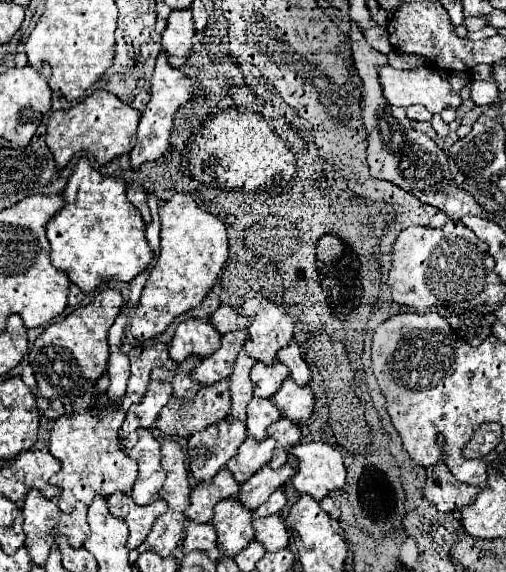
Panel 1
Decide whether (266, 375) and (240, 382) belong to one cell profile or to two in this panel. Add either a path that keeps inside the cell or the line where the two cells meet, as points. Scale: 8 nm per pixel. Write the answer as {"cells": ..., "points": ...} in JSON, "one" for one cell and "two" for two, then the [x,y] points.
{"cells":"two","points":[[254,396],[254,384],[251,380],[250,373],[253,369],[253,366],[256,364],[256,361]]}

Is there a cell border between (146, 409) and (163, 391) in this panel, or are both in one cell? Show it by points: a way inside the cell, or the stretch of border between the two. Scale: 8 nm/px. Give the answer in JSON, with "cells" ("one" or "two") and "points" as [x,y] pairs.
{"cells":"one","points":[[153,403]]}

